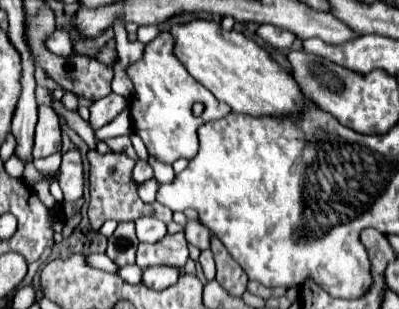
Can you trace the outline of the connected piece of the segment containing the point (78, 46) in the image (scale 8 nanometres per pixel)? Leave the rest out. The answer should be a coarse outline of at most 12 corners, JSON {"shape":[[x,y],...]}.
{"shape":[[111,28],[94,39],[76,35],[73,55],[89,55],[97,59],[99,49],[111,39]]}

